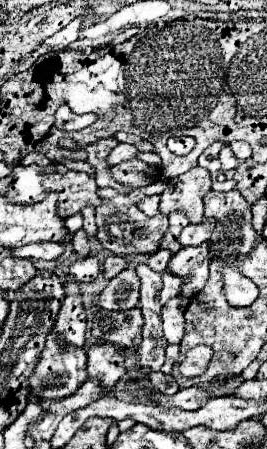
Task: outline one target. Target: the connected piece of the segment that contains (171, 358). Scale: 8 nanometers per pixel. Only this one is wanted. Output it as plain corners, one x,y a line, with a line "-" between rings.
169,344
167,352
165,352
165,364
161,366
161,372
171,374
171,368
177,362
177,358
179,358
179,344

